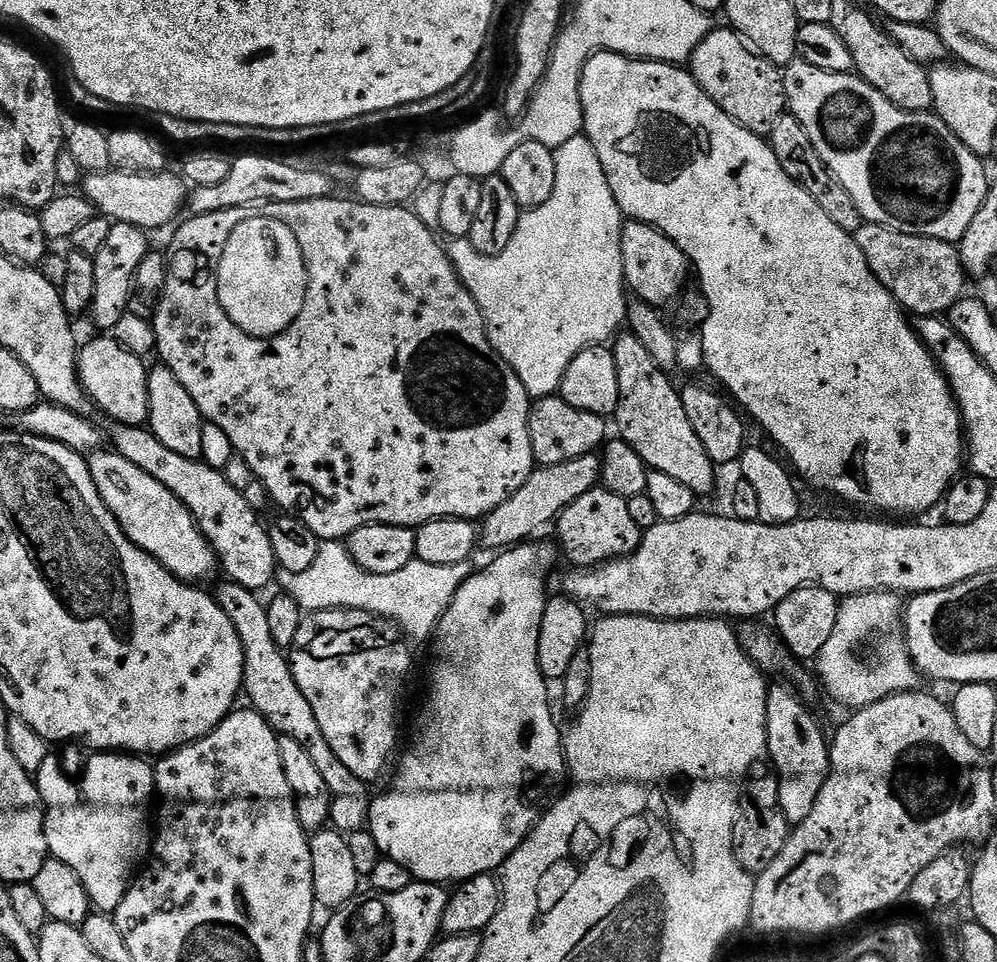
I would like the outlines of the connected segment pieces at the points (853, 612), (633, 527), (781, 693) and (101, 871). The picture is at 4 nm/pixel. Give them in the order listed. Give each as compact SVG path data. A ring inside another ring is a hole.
M867 592L857 596L845 596L840 600L838 622L826 646L822 646L820 655L814 661L819 683L837 700L845 704L848 710L859 710L887 696L896 696L900 692L914 692L921 687L922 673L917 668L907 647L902 643L902 600L894 592ZM877 636L880 649L873 660L864 660L860 647L868 644Z
M602 486L591 488L578 502L574 502L555 521L554 529L560 535L559 551L580 570L606 564L610 560L620 560L630 555L638 545L642 529L630 518L628 501L618 494L606 491Z
M776 682L769 687L766 706L766 726L768 727L768 755L778 777L778 802L782 802L782 814L786 814L789 825L804 821L814 810L818 794L828 777L830 767L830 740L820 729L816 716L808 708L803 696L795 687L784 682Z
M49 754L45 762L43 762L41 769L34 773L36 789L38 789L40 797L44 800L44 833L46 834L46 842L48 843L51 859L60 860L66 866L70 866L70 870L74 870L74 874L78 874L78 878L82 882L82 886L88 895L88 900L92 903L93 909L100 914L115 913L117 906L122 902L122 898L128 893L128 887L132 885L138 869L149 859L152 850L154 828L150 820L148 824L148 815L150 815L151 812L153 815L154 812L156 774L153 765L151 763L147 764L144 760L147 759L141 758L136 754L92 754L92 757L88 760L88 765L84 768L84 781L81 782L80 788L76 784L71 784L71 782L64 777L64 768L60 765L60 760L56 757L56 754Z

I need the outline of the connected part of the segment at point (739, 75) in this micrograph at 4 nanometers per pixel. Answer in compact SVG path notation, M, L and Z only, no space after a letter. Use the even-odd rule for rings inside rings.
M717 27L701 42L698 50L694 50L690 61L692 76L734 122L756 136L771 137L778 118L786 115L788 99L784 93L784 73L749 47L744 37L731 27L723 27Z

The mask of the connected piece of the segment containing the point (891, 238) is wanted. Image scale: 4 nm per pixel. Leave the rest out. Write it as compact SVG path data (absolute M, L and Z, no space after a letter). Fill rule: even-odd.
M867 222L854 235L858 250L862 250L874 278L878 278L900 307L913 317L946 314L964 299L966 273L960 261L960 249L953 241L902 234L898 230L890 230L890 226Z

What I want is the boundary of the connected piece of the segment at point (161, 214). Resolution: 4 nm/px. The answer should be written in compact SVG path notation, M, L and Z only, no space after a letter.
M109 170L93 172L82 180L82 194L96 207L97 213L118 224L138 226L145 230L164 228L180 211L185 211L190 195L183 175L162 172L121 172Z

